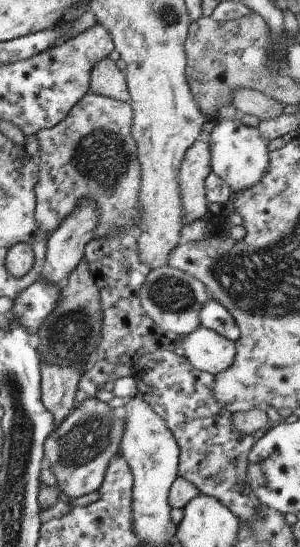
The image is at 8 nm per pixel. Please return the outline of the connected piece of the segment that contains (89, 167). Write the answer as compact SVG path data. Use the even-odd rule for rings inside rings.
M86 92L52 129L35 133L38 139L39 156L35 189L34 219L45 238L65 218L80 198L92 198L97 203L99 223L96 236L115 232L122 226L137 225L139 207L137 193L140 183L139 165L136 148L131 136L131 107L127 102L116 101L106 96Z

